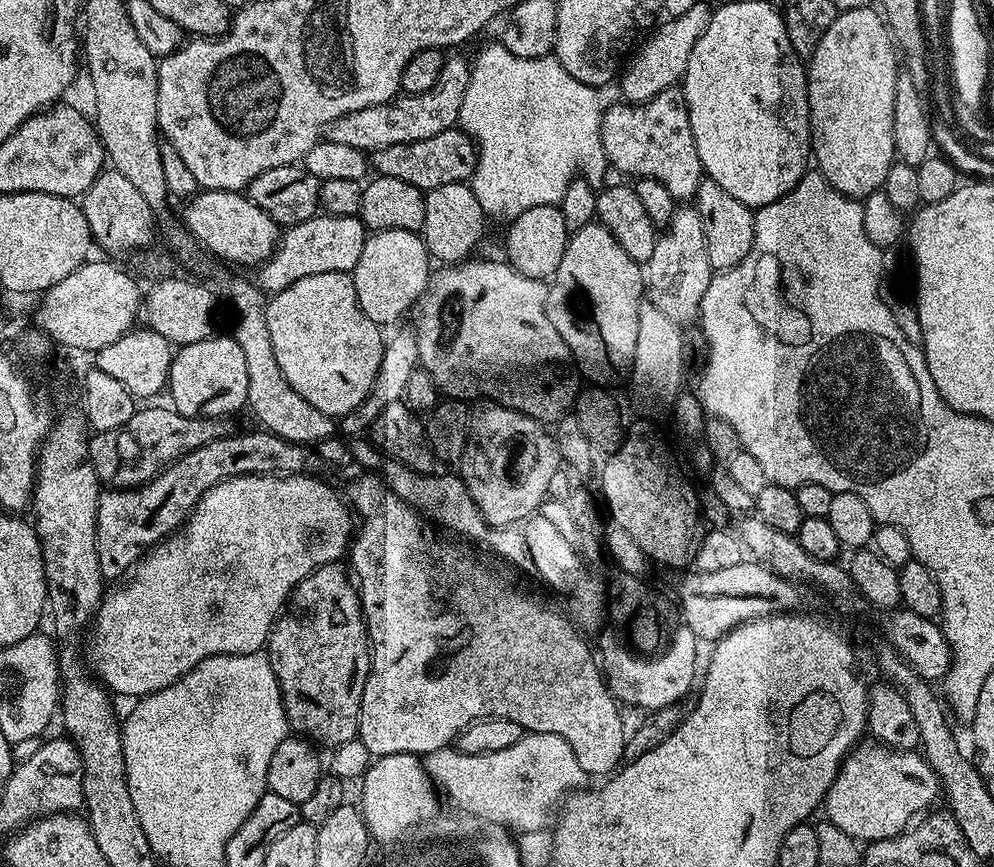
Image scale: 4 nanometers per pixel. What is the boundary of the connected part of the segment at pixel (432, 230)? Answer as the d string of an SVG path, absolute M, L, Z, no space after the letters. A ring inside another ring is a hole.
M467 183L451 184L429 188L424 192L426 218L420 227L420 235L428 248L429 257L433 261L454 264L467 260L473 255L476 243L484 234L486 217L478 198L474 198L474 190Z

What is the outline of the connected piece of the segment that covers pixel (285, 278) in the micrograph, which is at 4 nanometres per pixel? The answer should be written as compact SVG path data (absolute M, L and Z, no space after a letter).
M317 214L306 222L285 227L276 241L276 248L271 256L259 265L259 287L265 293L275 294L290 286L298 278L308 278L310 274L351 273L352 267L358 262L358 257L362 255L365 239L366 229L359 215Z

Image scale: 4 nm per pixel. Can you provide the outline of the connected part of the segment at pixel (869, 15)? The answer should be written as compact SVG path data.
M875 7L859 8L858 10L846 10L840 12L830 22L830 30L822 34L816 48L811 49L812 61L809 59L806 64L806 75L808 77L808 118L810 121L810 148L814 153L815 167L842 194L853 198L865 198L872 192L878 192L883 189L886 170L897 159L896 147L894 146L894 86L898 69L896 69L897 49L894 47L894 37L881 13Z

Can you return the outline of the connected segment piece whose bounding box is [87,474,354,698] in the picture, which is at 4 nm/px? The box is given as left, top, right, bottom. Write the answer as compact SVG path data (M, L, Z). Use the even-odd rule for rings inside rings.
M253 474L251 476L228 476L213 488L201 491L183 524L170 536L165 536L158 544L152 545L141 555L131 569L130 575L123 581L124 588L116 588L107 593L100 602L100 608L94 617L96 637L89 646L90 668L97 680L108 689L109 693L120 696L139 698L149 696L182 678L190 670L211 656L241 656L254 654L267 645L272 625L285 607L286 601L298 585L308 577L315 568L339 561L340 555L349 551L354 535L354 512L351 507L331 488L309 474Z

